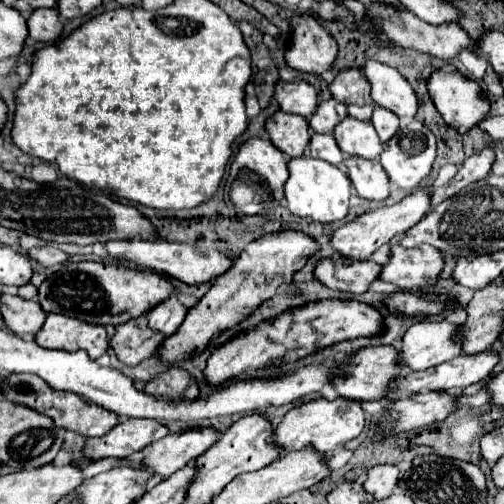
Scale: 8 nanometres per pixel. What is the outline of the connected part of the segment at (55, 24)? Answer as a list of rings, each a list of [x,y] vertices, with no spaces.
[[[38,8],[28,18],[28,30],[30,30],[30,36],[38,42],[54,42],[60,38],[64,24],[60,20],[58,10]]]

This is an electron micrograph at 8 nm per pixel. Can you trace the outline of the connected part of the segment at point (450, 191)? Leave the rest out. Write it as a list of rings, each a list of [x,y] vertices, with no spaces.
[[[486,148],[486,150],[482,150],[482,152],[474,154],[474,156],[470,156],[464,162],[464,166],[460,168],[460,172],[450,182],[446,182],[444,186],[440,186],[440,188],[436,188],[432,192],[432,200],[430,200],[432,208],[438,206],[438,202],[444,202],[444,200],[452,198],[454,194],[458,194],[464,186],[486,178],[488,172],[490,172],[492,162],[494,162],[494,152],[490,148]]]

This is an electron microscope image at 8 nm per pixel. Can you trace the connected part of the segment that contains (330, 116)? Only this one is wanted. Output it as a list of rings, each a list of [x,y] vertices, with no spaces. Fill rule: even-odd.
[[[330,98],[326,102],[320,102],[318,110],[308,122],[310,122],[310,128],[318,134],[332,134],[336,124],[340,124],[346,116],[348,116],[348,108],[342,102]]]

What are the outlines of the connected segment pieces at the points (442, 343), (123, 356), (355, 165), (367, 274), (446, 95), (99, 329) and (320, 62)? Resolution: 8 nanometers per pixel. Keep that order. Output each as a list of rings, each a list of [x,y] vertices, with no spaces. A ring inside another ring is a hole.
[[[446,320],[414,322],[402,338],[398,366],[410,370],[426,370],[458,356],[460,350],[454,342],[456,328],[456,324]]]
[[[144,316],[124,322],[116,330],[118,332],[110,340],[110,346],[116,352],[118,360],[128,366],[136,366],[144,358],[154,356],[158,346],[162,344],[162,334],[154,334],[154,330],[148,328]]]
[[[348,158],[344,166],[348,168],[348,178],[362,198],[384,202],[390,196],[390,180],[380,162],[362,162],[360,158]]]
[[[340,258],[320,260],[314,274],[316,278],[332,290],[362,294],[368,286],[380,276],[382,266],[366,260],[366,262],[340,262]]]
[[[440,70],[434,72],[428,80],[428,90],[430,90],[430,96],[432,96],[436,108],[440,110],[444,122],[460,134],[466,134],[474,126],[478,126],[478,122],[482,122],[486,118],[486,114],[490,112],[490,100],[486,96],[486,92],[482,90],[482,86],[474,80],[464,78],[460,72],[440,72]]]
[[[48,314],[44,326],[36,334],[36,344],[66,352],[86,350],[88,356],[96,360],[108,350],[108,336],[104,326],[78,322],[64,314]]]
[[[312,14],[292,18],[292,42],[286,52],[286,64],[308,74],[332,70],[338,56],[336,40],[320,26]]]

